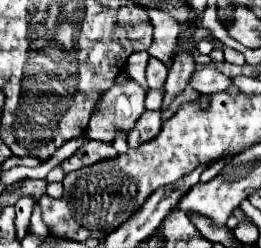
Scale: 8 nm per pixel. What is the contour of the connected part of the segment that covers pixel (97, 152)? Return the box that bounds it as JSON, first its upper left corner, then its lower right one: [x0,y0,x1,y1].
[58,140,116,174]

